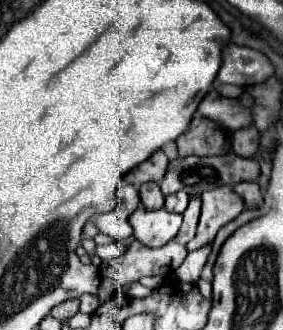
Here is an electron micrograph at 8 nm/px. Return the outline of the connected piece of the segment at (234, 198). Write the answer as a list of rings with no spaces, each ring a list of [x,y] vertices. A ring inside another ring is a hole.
[[[231,186],[207,190],[201,194],[201,200],[203,200],[201,220],[199,220],[197,236],[187,244],[189,250],[197,250],[209,244],[215,238],[217,230],[225,226],[227,222],[235,220],[245,208],[241,196],[237,196]]]

